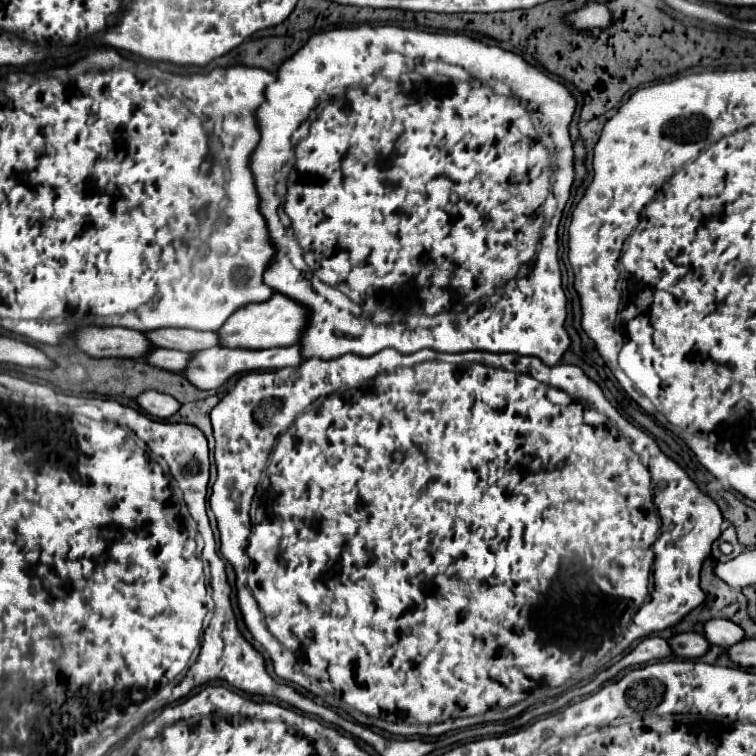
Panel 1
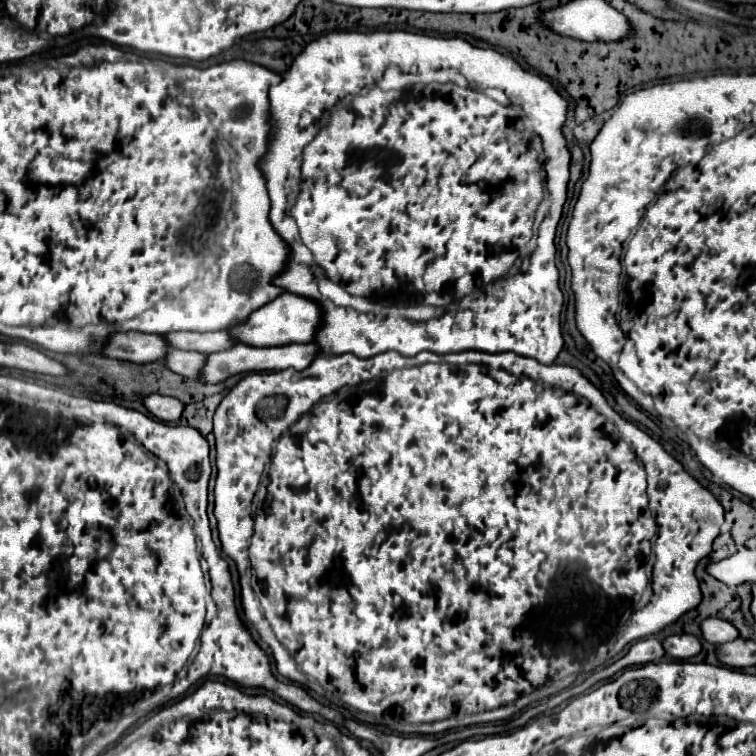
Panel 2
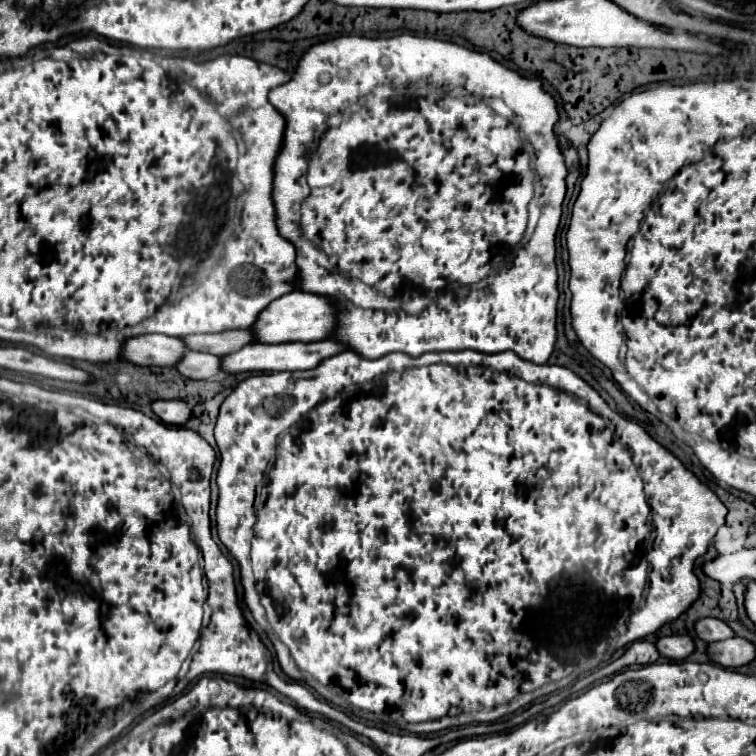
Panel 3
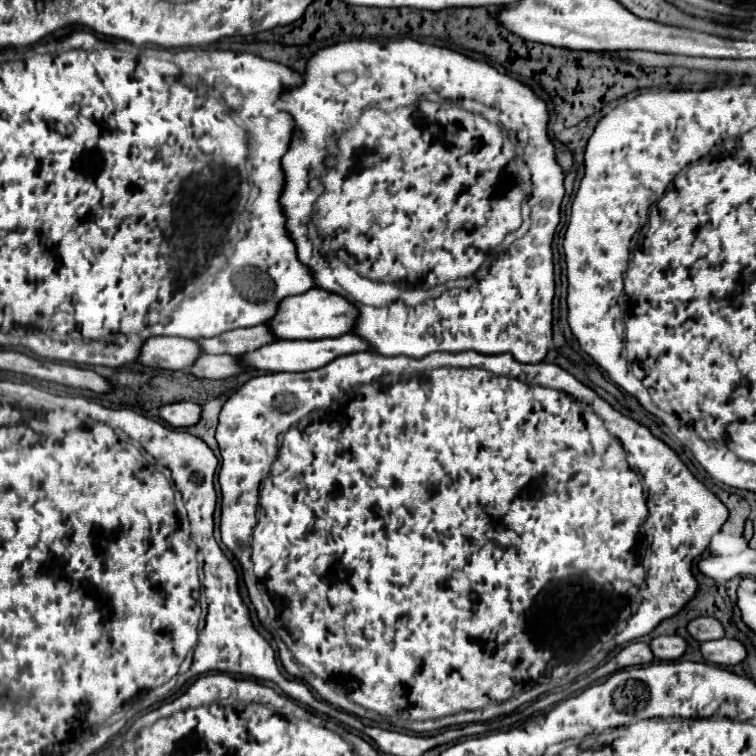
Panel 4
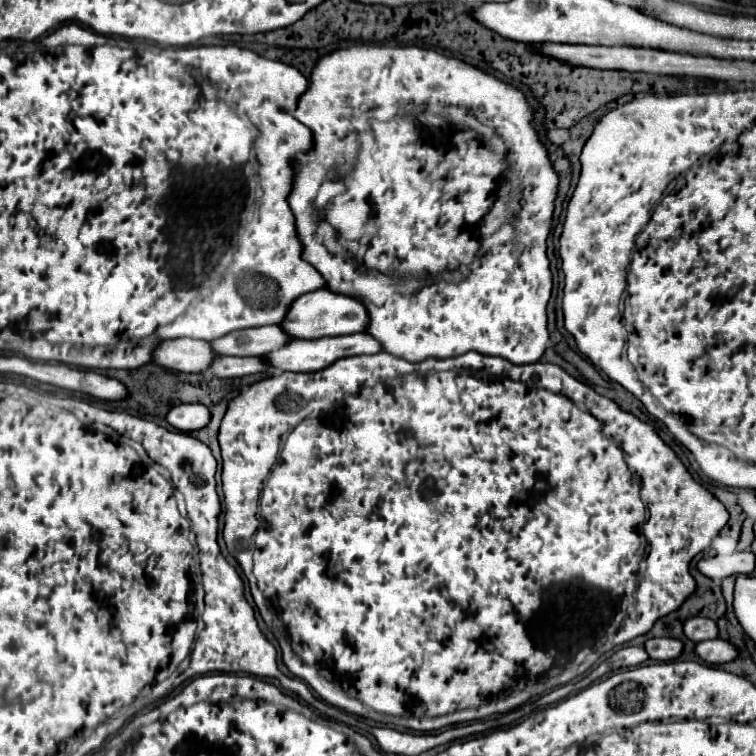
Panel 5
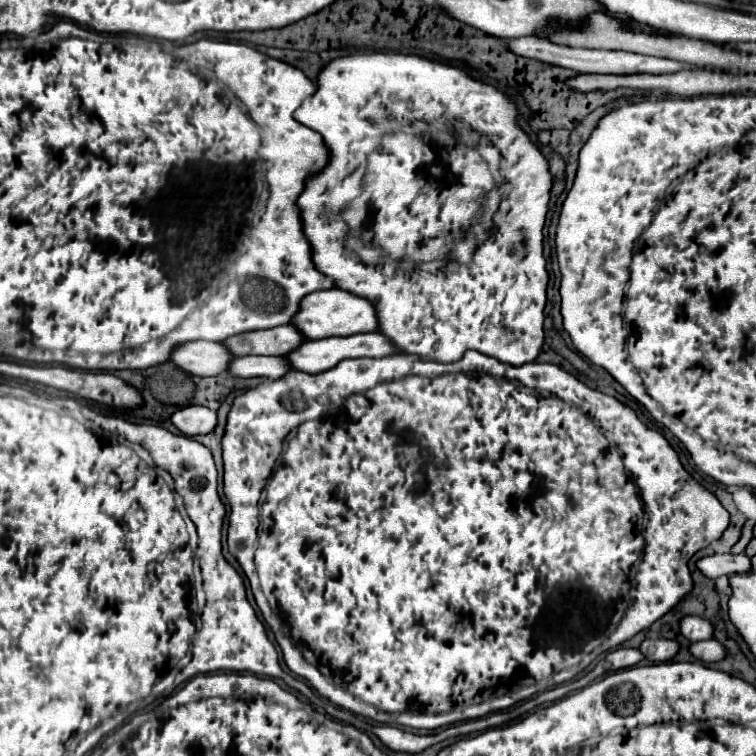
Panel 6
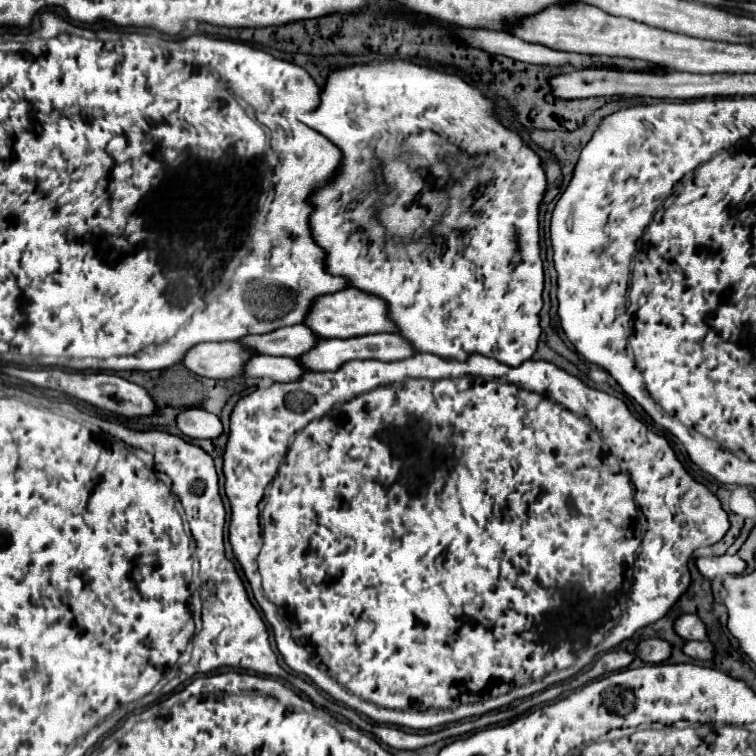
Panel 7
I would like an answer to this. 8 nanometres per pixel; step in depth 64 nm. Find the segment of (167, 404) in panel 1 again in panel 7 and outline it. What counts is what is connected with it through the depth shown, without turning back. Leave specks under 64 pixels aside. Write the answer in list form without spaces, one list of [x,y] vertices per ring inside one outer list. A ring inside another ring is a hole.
[[[190,408],[176,416],[180,432],[188,438],[216,438],[222,434],[222,422],[216,414],[202,408]]]

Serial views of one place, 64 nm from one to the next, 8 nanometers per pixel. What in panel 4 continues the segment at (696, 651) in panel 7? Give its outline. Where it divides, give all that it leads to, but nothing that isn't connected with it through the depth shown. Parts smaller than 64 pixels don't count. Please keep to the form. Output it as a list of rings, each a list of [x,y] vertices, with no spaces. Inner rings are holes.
[[[722,638],[722,640],[714,640],[714,642],[704,642],[700,646],[700,650],[702,650],[702,656],[706,658],[706,662],[718,664],[718,666],[736,666],[748,656],[746,646],[736,638]]]

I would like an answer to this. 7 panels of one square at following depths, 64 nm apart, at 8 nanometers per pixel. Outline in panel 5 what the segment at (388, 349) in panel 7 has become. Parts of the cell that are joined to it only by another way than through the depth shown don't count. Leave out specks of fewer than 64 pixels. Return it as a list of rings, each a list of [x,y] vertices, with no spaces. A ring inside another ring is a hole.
[[[358,332],[358,334],[348,334],[348,336],[334,336],[334,338],[318,338],[318,340],[290,340],[288,344],[284,344],[284,348],[276,348],[276,352],[272,352],[272,356],[262,356],[264,360],[268,360],[268,366],[284,372],[318,372],[326,366],[330,366],[332,362],[346,358],[346,356],[356,356],[356,354],[376,354],[380,352],[380,344],[366,332]]]

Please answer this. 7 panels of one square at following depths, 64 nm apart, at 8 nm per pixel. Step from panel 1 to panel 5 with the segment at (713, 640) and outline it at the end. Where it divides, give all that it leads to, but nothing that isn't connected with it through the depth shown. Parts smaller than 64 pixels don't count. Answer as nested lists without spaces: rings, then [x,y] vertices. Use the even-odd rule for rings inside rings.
[[[688,618],[684,622],[684,634],[692,640],[692,642],[704,642],[704,640],[712,640],[718,638],[718,626],[712,618]]]

